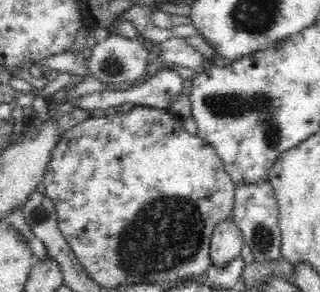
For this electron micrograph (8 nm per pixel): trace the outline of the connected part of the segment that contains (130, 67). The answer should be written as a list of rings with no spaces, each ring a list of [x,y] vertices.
[[[118,35],[101,40],[90,51],[88,74],[105,83],[139,81],[150,63],[149,48]]]

